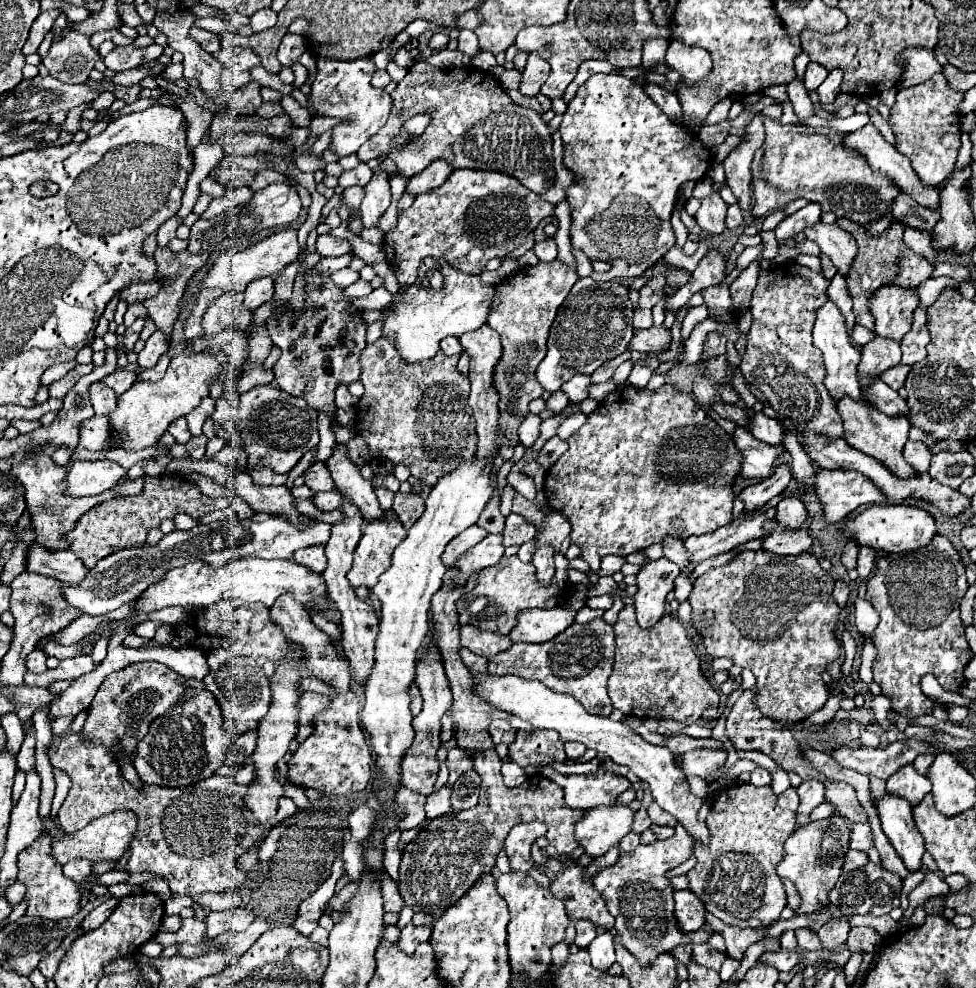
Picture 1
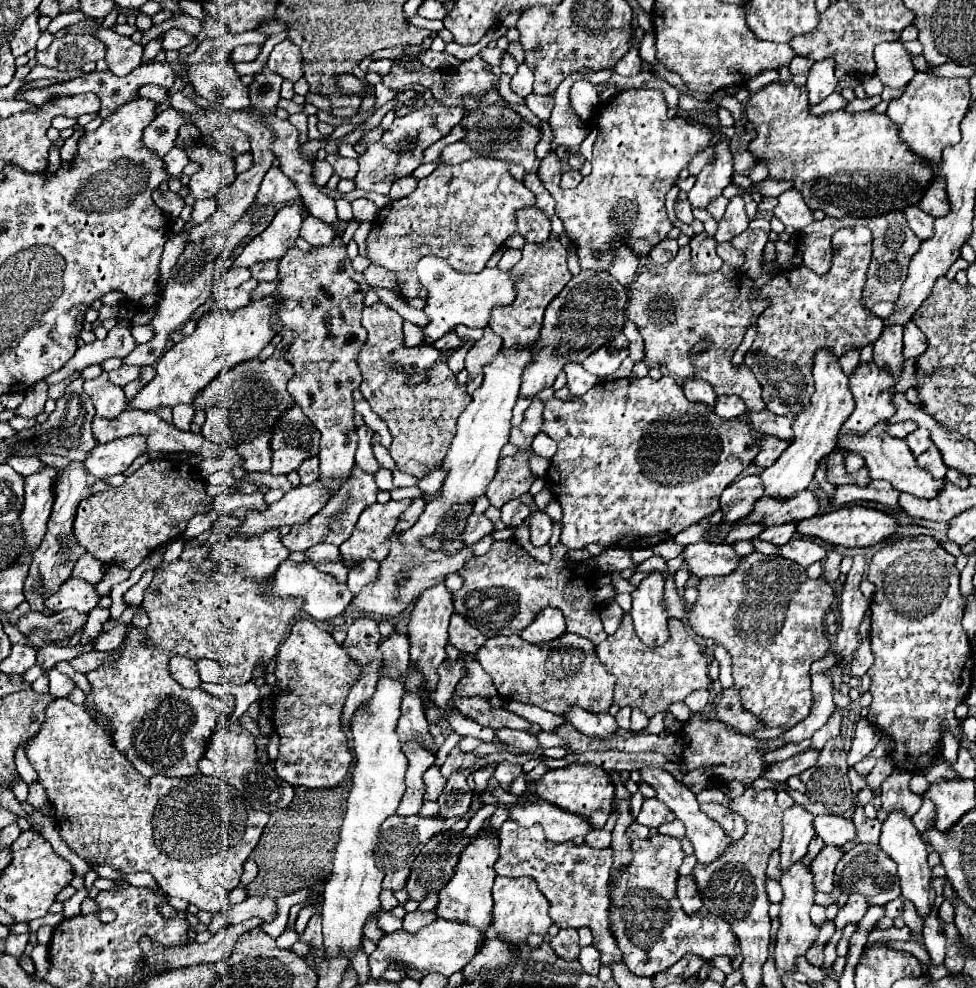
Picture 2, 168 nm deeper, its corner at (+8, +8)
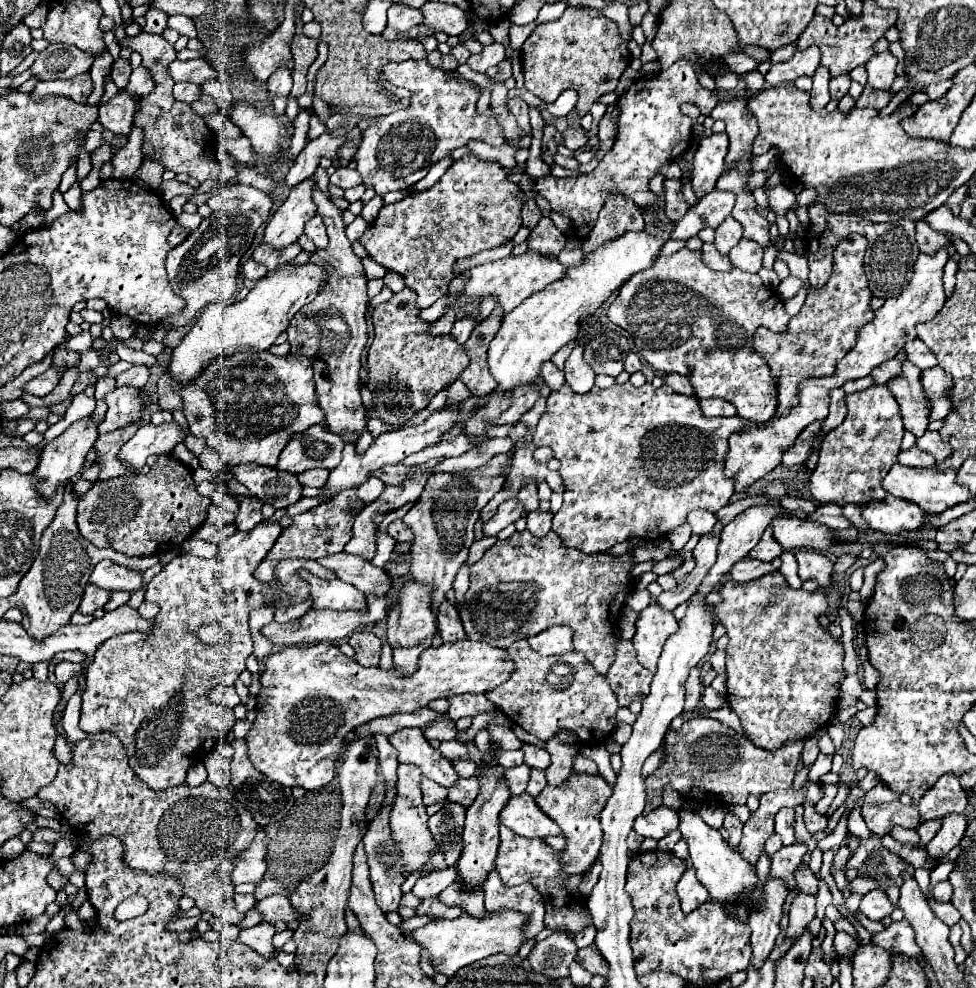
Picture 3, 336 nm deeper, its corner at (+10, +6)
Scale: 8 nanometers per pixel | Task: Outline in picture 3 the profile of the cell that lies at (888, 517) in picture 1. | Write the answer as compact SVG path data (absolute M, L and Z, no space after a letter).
M780 518L772 522L774 538L782 544L784 550L828 550L838 542L838 532L824 528L824 524L798 520L798 518Z

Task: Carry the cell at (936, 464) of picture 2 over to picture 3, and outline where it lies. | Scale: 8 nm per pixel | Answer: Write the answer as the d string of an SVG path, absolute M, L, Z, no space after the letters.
M912 446L910 450L900 452L898 460L900 460L900 464L904 464L904 466L912 466L912 468L932 468L934 462L936 462L932 454L926 454L926 452L918 450L916 446Z

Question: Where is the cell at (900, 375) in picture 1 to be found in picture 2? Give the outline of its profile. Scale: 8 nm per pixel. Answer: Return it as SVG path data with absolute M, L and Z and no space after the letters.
M910 358L904 362L904 370L898 384L894 386L894 392L904 394L908 388L916 388L916 360L910 360Z

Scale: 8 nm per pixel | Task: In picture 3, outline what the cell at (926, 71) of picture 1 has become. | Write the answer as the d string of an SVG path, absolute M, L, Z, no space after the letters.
M880 52L880 54L874 54L868 64L866 64L866 70L868 70L868 84L872 88L882 88L882 90L888 90L896 78L896 56L892 52Z

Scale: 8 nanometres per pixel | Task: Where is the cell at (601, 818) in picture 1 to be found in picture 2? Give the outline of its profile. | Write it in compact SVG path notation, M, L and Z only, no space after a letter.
M540 800L540 802L516 802L510 806L510 820L518 822L524 828L540 824L550 842L566 842L574 836L586 836L590 832L588 820L570 814L566 810L558 810L556 806Z

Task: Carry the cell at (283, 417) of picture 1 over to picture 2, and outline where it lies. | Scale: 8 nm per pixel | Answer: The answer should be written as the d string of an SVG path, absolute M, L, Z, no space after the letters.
M298 406L290 408L278 422L278 430L274 430L272 438L272 468L274 474L288 474L298 470L298 466L318 456L318 430L314 424L302 414Z

